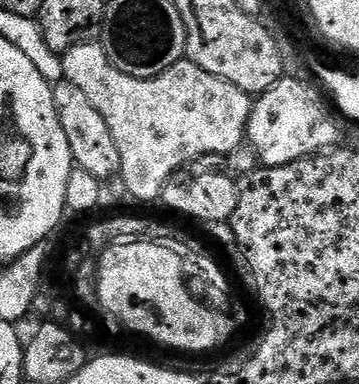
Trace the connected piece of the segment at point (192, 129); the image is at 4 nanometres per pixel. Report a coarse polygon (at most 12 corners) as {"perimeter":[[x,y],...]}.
{"perimeter":[[100,42],[61,55],[107,121],[119,179],[160,200],[188,159],[229,155],[254,100],[182,61],[131,77]]}

